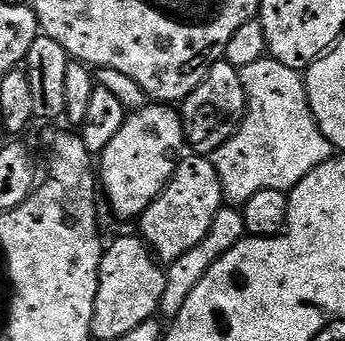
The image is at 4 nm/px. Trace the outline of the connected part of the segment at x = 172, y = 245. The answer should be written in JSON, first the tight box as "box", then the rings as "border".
{"box":[138,154,226,262],"border":[[[188,154],[177,163],[170,182],[150,202],[150,206],[138,218],[139,235],[145,244],[152,249],[157,260],[171,262],[182,258],[186,250],[198,246],[214,222],[214,214],[225,207],[226,201],[218,170],[214,170],[211,159],[204,154]]]}

